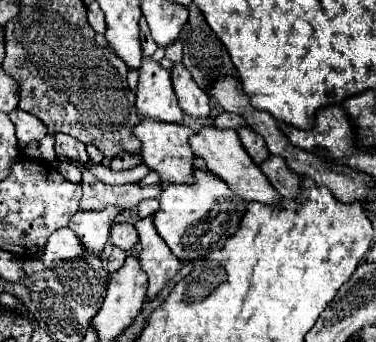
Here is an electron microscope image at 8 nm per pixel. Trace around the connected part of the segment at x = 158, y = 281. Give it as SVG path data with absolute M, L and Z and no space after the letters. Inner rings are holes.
M153 216L141 218L135 224L139 238L141 238L141 250L139 250L139 260L143 270L149 276L149 290L147 298L155 298L155 294L177 274L181 268L181 260L173 256L173 252L167 248L165 240L157 234L157 228L153 224Z

